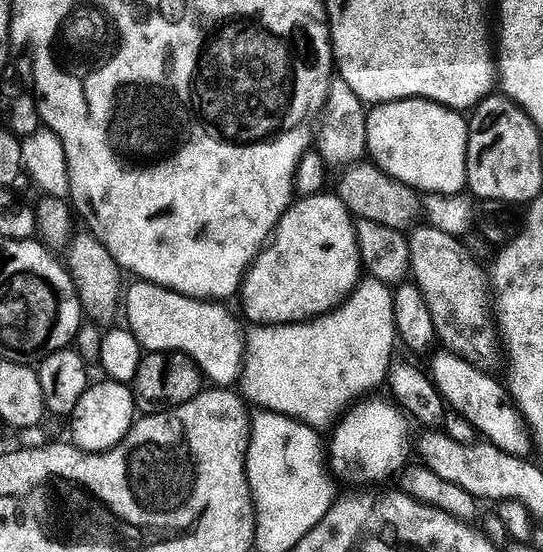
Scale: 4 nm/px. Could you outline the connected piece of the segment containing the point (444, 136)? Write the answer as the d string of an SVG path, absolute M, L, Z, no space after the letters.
M410 97L408 101L383 101L374 104L368 110L367 117L368 156L374 161L376 168L396 181L400 181L409 188L416 189L421 195L437 194L443 197L456 197L466 192L469 180L467 179L467 151L469 150L469 123L458 110L448 109L438 101L424 101L421 97Z

